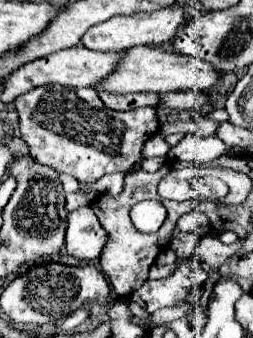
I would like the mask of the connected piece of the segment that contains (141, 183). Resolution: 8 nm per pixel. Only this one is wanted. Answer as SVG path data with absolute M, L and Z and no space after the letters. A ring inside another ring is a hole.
M164 165L162 169L158 169L156 173L146 173L142 169L126 175L126 183L124 183L124 191L118 195L118 197L110 197L110 195L100 195L92 207L102 223L102 227L106 229L108 233L108 243L102 251L102 257L100 257L100 266L102 273L108 277L114 293L118 297L124 297L124 295L130 295L132 291L136 291L146 279L148 279L148 269L152 267L152 263L156 261L158 253L162 251L162 245L166 247L170 243L170 233L174 231L176 227L176 221L180 219L180 215L184 215L186 211L194 209L194 203L190 201L184 201L184 203L178 203L178 201L168 201L168 199L160 199L156 187L158 187L158 181L170 171L170 165ZM144 199L158 199L164 203L164 207L168 209L168 217L164 221L164 225L156 231L156 233L140 233L132 221L130 221L130 209L132 205L136 205L138 201L144 201Z

